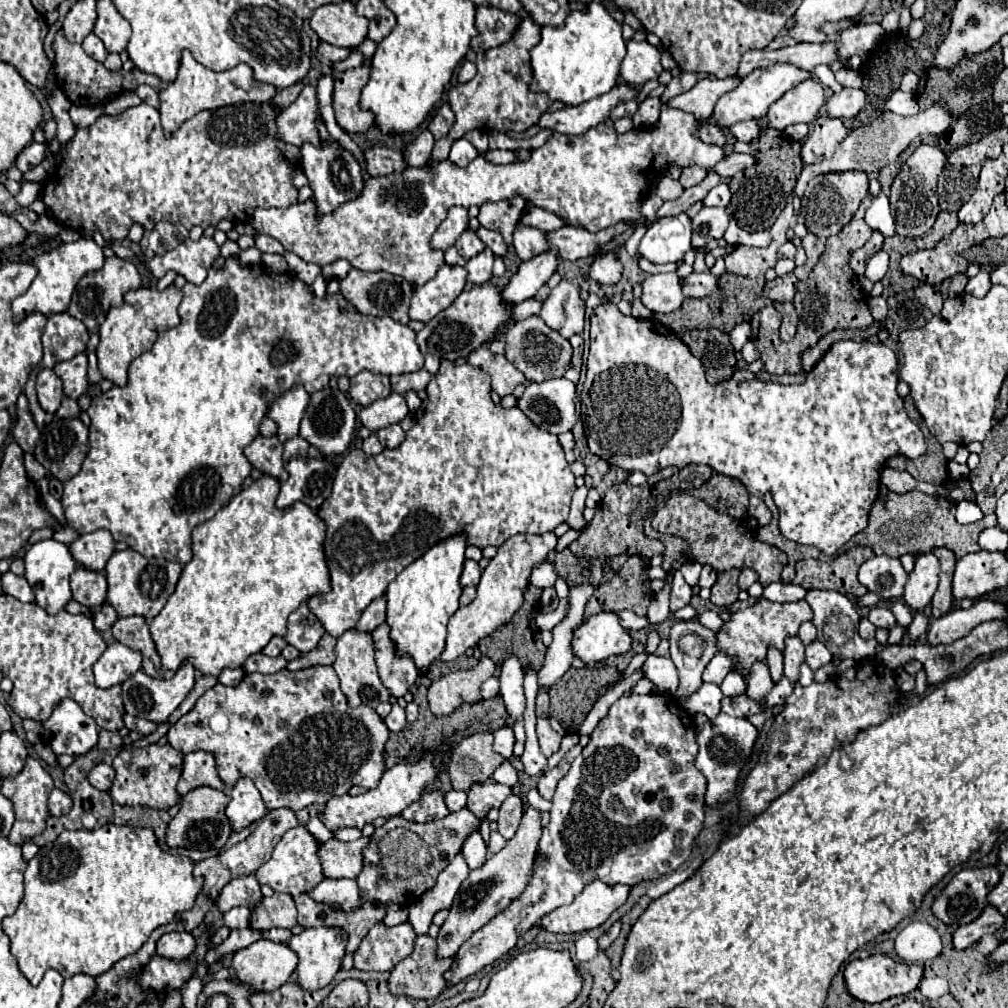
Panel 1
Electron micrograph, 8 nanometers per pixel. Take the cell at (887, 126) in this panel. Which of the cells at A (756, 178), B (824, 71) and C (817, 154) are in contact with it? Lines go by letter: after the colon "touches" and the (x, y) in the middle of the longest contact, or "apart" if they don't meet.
A: touches (796, 180)
B: apart
C: touches (833, 153)

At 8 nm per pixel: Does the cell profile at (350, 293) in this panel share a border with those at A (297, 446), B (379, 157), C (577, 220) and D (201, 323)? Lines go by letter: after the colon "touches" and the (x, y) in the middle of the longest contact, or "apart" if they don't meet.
A: apart
B: apart
C: touches (384, 270)
D: touches (370, 314)

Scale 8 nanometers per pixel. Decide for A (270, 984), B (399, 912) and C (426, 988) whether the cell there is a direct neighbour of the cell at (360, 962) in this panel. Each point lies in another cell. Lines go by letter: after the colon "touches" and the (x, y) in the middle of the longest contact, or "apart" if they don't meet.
A: apart
B: touches (394, 924)
C: touches (406, 956)

